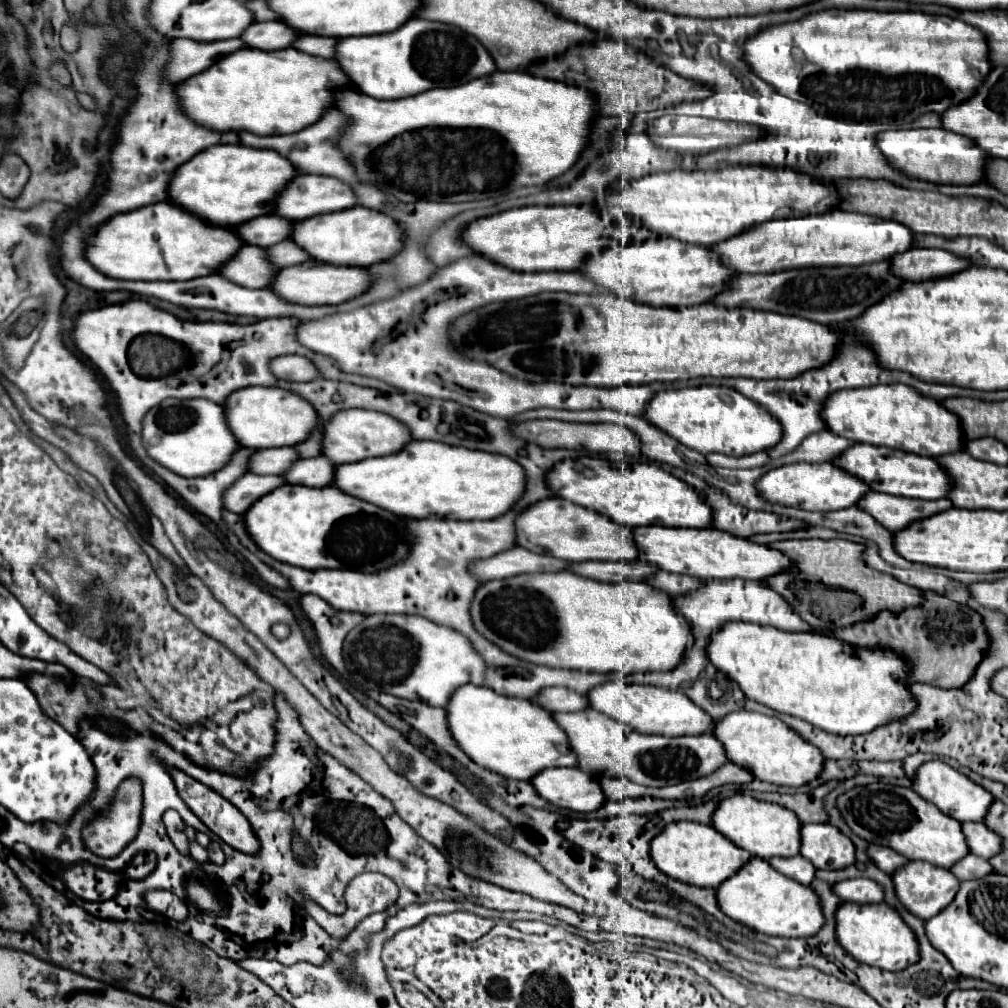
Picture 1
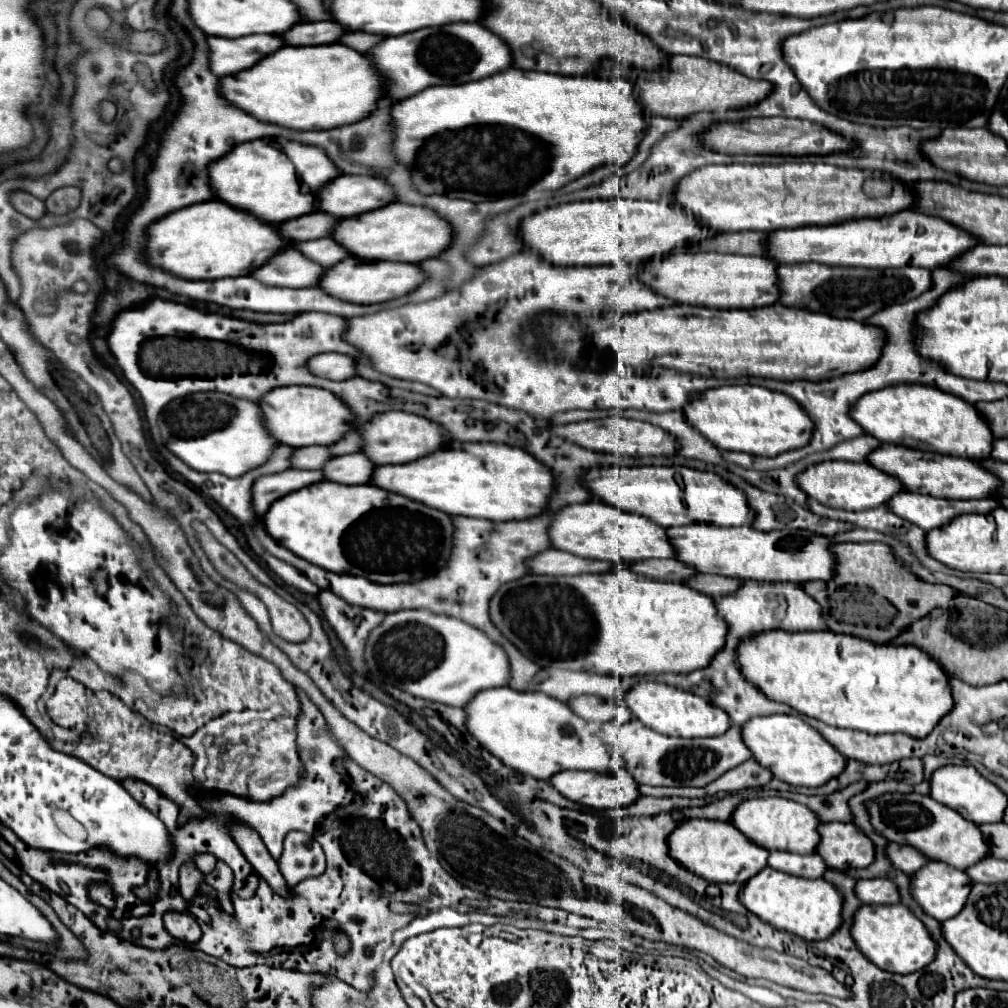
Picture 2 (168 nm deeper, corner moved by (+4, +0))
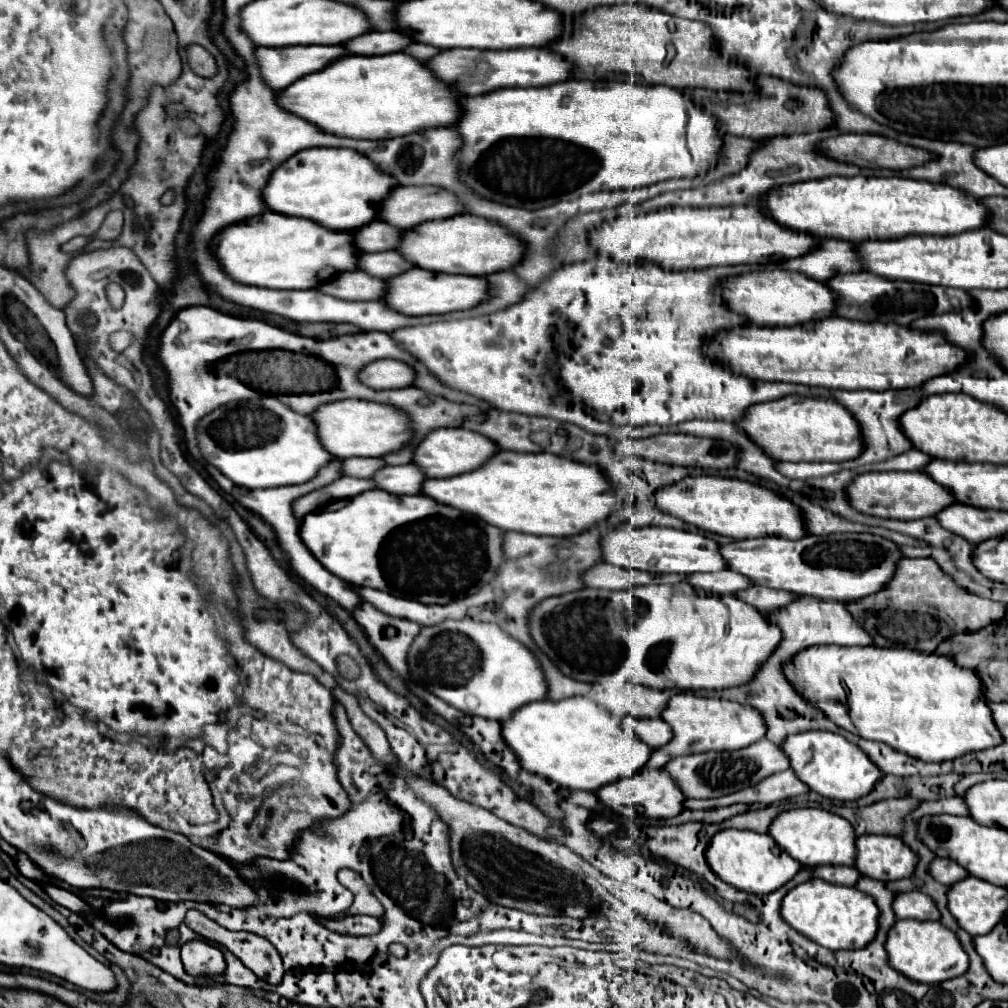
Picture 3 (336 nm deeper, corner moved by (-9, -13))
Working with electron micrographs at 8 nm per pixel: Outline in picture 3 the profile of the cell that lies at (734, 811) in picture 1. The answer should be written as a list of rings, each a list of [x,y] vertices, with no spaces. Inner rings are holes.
[[[795,808],[781,812],[769,826],[769,834],[777,846],[803,866],[853,866],[855,858],[855,832],[847,820],[821,808]]]

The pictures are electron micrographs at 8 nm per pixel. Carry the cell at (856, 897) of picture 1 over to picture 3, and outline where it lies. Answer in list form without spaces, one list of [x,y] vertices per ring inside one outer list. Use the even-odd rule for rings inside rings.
[[[903,892],[893,900],[893,912],[897,918],[913,918],[913,920],[939,920],[939,912],[933,906],[933,900],[923,892]]]

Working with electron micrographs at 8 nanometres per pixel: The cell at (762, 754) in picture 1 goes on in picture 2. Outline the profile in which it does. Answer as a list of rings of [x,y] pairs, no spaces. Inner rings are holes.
[[[770,715],[750,719],[742,727],[742,737],[748,747],[752,747],[754,759],[768,767],[774,777],[802,787],[820,787],[830,779],[838,777],[846,767],[846,757],[840,755],[816,729],[806,721],[792,715]]]

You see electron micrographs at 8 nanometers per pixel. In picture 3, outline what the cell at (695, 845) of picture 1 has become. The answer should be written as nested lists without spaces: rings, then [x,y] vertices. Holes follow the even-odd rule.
[[[751,830],[717,832],[705,850],[705,858],[709,868],[721,880],[749,894],[769,894],[779,886],[783,886],[801,870],[801,864],[793,860],[789,854],[785,854],[785,850],[781,850],[769,834],[757,834]]]

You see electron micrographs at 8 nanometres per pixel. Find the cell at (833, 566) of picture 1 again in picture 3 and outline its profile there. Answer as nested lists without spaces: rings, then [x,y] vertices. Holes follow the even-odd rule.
[[[901,558],[893,578],[881,592],[865,596],[857,602],[849,602],[845,606],[847,612],[865,626],[875,646],[911,648],[923,654],[931,654],[937,644],[951,634],[975,632],[1005,616],[1005,604],[969,594],[947,574],[943,574],[941,568],[929,558]]]

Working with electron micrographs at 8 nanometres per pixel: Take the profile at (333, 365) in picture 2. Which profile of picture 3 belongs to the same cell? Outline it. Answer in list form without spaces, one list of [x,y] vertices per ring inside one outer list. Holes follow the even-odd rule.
[[[377,360],[367,364],[357,380],[373,390],[391,390],[391,388],[407,388],[415,380],[413,370],[397,360]]]

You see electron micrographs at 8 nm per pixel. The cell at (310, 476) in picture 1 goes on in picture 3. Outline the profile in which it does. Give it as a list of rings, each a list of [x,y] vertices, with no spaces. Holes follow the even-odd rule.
[[[415,464],[385,466],[371,476],[375,488],[389,494],[419,494],[417,484],[421,484],[421,480],[425,480],[425,476],[417,472]]]

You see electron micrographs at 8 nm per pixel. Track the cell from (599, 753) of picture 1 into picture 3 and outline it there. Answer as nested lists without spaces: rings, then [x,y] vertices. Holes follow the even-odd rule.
[[[761,738],[755,744],[733,752],[703,752],[675,756],[665,764],[665,772],[669,772],[673,782],[681,788],[687,798],[719,798],[725,794],[733,794],[741,788],[747,788],[749,784],[757,784],[757,780],[763,780],[773,772],[781,772],[787,768],[787,756],[777,744],[771,744],[767,738]]]

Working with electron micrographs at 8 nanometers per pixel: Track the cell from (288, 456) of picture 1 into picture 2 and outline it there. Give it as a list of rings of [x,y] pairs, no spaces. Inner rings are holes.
[[[300,447],[292,455],[292,467],[294,469],[322,469],[324,463],[332,459],[332,453],[328,447]]]

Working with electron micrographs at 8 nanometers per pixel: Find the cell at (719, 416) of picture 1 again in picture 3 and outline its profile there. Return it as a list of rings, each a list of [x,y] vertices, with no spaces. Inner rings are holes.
[[[785,396],[779,400],[753,404],[737,420],[737,426],[773,460],[845,462],[861,454],[861,434],[857,422],[841,404],[833,400]]]

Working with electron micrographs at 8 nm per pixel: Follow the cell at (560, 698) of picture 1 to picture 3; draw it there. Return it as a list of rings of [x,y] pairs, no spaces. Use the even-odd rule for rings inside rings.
[[[625,716],[621,718],[621,728],[627,734],[633,734],[641,742],[649,744],[651,748],[665,746],[671,740],[671,728],[661,718],[633,718]]]

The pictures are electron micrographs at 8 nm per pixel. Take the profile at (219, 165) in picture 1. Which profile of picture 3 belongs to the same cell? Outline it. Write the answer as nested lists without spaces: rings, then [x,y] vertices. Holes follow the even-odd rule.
[[[309,148],[277,166],[261,190],[261,196],[265,206],[277,214],[305,218],[329,230],[343,232],[371,222],[373,204],[393,186],[395,180],[391,176],[379,172],[369,158],[363,158],[355,150]]]

